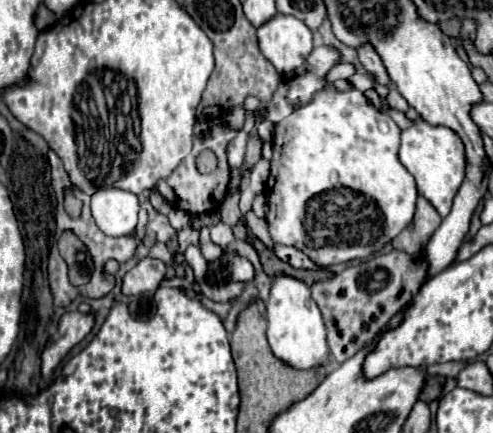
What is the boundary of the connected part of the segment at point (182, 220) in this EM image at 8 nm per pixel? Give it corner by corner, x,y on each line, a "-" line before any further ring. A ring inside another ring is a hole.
171,209
167,217
169,217
171,227
173,227
173,229
177,229
177,231
181,231
181,229
189,227
189,221
191,221
191,215
189,215
189,213
183,213
181,209

